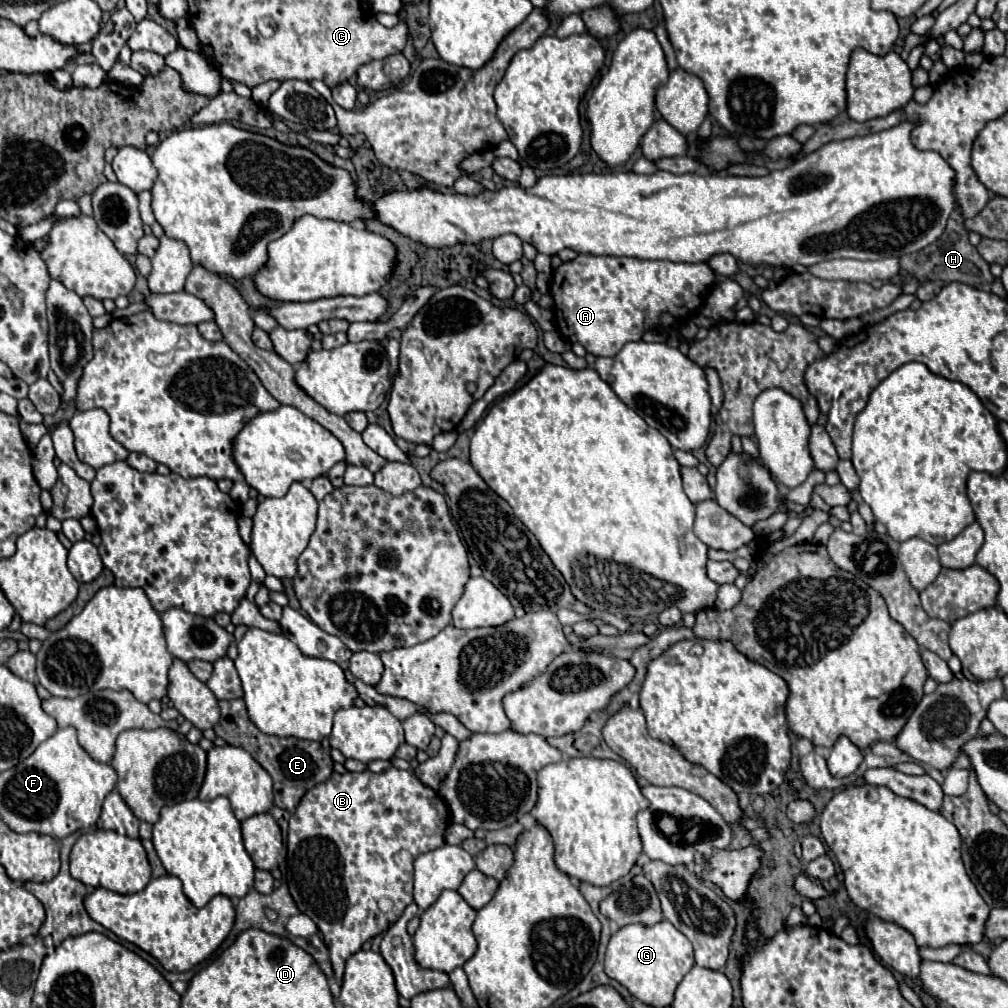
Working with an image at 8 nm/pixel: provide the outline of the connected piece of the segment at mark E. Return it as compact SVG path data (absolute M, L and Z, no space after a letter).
M222 699L218 701L220 705L220 721L214 725L214 733L222 737L228 745L244 747L272 777L274 781L274 805L286 811L294 811L300 799L304 797L306 791L312 787L328 781L328 777L334 771L332 757L322 749L318 741L304 741L296 737L272 737L264 735L250 719L244 707L242 699Z

